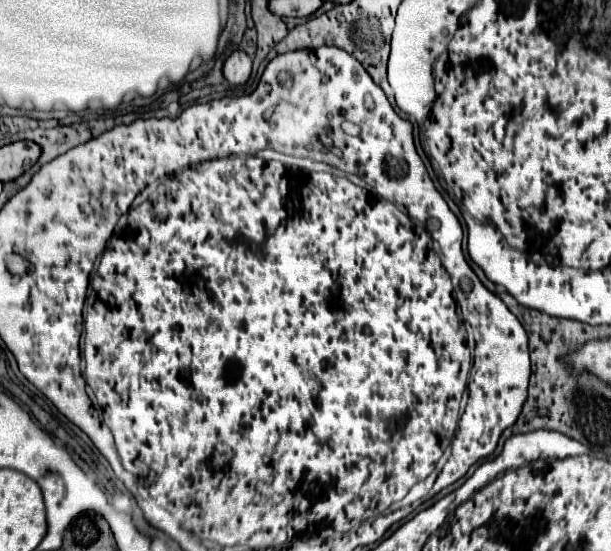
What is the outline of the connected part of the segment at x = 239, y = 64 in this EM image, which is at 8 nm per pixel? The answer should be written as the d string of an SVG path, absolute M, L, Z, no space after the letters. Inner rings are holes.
M233 51L223 65L223 75L231 85L247 83L251 75L251 59L243 51Z

